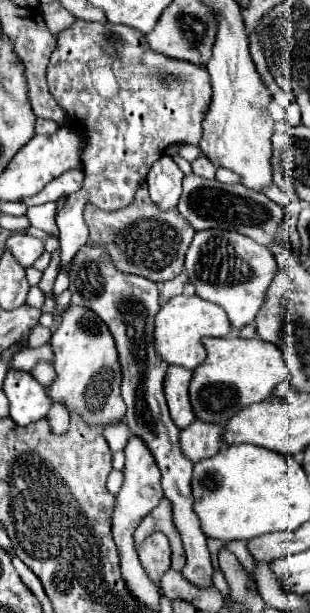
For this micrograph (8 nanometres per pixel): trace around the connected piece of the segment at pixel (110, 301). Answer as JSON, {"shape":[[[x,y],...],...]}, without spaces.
{"shape":[[[82,247],[76,257],[70,271],[70,291],[72,301],[70,305],[80,305],[90,311],[94,311],[110,329],[116,349],[118,349],[118,361],[122,367],[122,399],[128,407],[126,411],[126,425],[132,435],[140,437],[150,453],[154,455],[154,461],[158,463],[160,475],[162,475],[162,491],[164,497],[170,499],[174,509],[174,523],[182,537],[184,549],[186,549],[186,565],[182,569],[182,575],[194,583],[196,587],[212,587],[212,561],[210,551],[206,547],[206,535],[200,529],[200,523],[192,511],[192,491],[190,491],[190,479],[192,479],[192,463],[182,455],[178,445],[180,429],[174,427],[166,399],[164,399],[164,375],[168,365],[156,355],[154,351],[154,315],[158,313],[158,285],[154,281],[148,281],[138,275],[120,273],[108,253],[102,247]]]}

